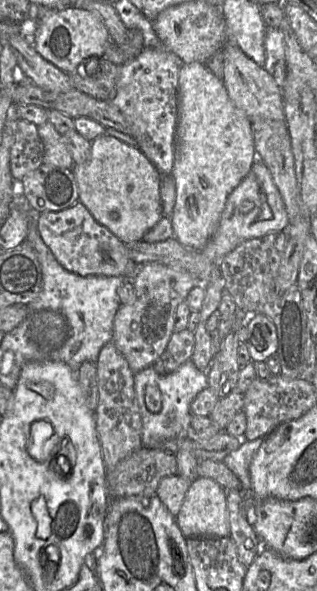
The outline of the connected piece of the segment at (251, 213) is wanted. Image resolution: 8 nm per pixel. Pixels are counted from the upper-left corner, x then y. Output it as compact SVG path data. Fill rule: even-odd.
M256 159L249 173L229 194L218 227L206 246L201 250L201 253L218 264L226 254L245 240L259 238L269 233L280 233L288 225L289 220L284 201L273 181L272 175L266 165L260 159ZM263 198L271 208L272 218L270 219L258 217Z

